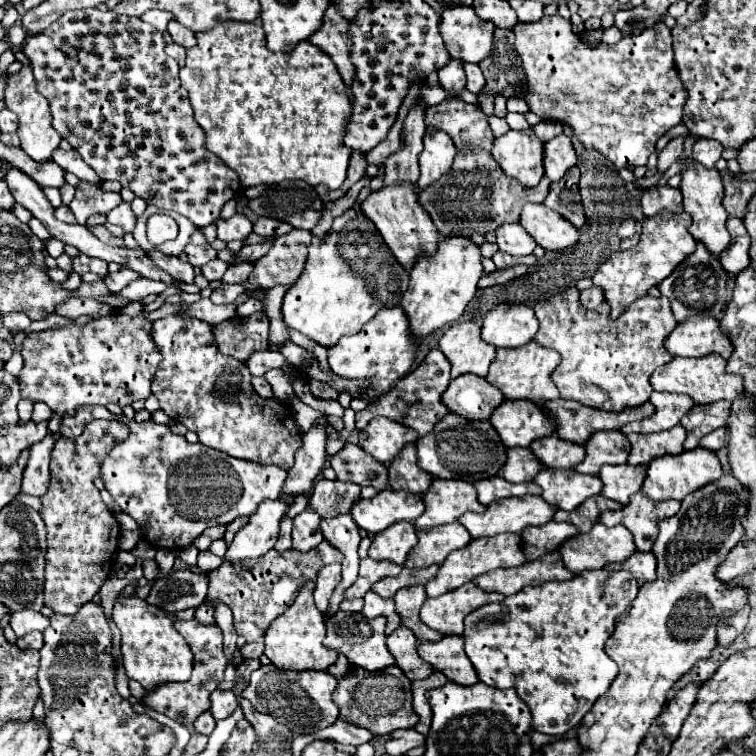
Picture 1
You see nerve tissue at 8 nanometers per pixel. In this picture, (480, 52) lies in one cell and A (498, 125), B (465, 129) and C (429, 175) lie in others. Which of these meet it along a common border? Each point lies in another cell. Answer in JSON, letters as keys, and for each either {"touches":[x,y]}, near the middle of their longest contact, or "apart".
{"A":"apart","B":"apart","C":"apart"}

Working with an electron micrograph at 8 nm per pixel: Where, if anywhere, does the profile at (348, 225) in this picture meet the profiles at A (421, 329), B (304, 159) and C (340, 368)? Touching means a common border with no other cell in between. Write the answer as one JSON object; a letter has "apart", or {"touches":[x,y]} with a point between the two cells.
{"A":{"touches":[405,290]},"B":"apart","C":{"touches":[364,325]}}

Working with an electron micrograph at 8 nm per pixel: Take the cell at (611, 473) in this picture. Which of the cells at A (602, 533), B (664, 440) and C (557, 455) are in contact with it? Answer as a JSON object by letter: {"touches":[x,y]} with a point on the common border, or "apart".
{"A":"apart","B":{"touches":[637,464]},"C":"apart"}

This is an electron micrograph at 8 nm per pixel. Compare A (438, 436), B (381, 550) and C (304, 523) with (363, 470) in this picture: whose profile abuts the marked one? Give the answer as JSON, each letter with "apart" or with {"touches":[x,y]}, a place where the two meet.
{"A":"apart","B":"apart","C":"apart"}

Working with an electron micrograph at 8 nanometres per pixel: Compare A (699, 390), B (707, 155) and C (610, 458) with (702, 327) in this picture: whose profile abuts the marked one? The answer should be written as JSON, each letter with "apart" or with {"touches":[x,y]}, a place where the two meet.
{"A":{"touches":[702,356]},"B":"apart","C":"apart"}

